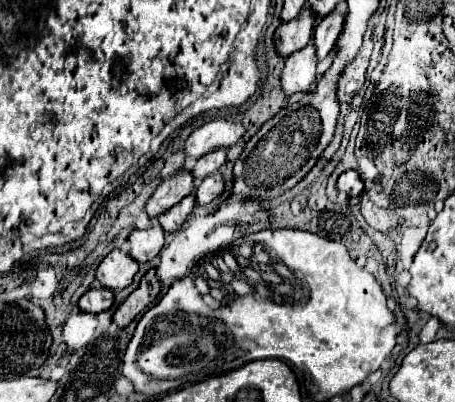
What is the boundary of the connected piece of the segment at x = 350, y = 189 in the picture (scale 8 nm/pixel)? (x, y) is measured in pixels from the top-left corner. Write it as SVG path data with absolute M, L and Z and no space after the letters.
M347 170L337 180L337 190L347 196L359 196L363 192L363 180L355 170Z

